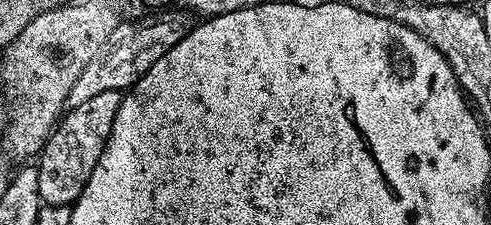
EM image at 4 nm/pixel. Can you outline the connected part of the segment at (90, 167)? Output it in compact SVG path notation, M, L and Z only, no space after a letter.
M119 91L94 93L90 101L82 101L82 105L64 111L62 118L53 128L51 137L40 150L38 162L35 164L38 169L41 204L71 207L76 202L86 181L90 181L90 173L94 173L94 165L98 165L98 157L102 157L102 149L110 137L114 117L118 117L121 98Z

